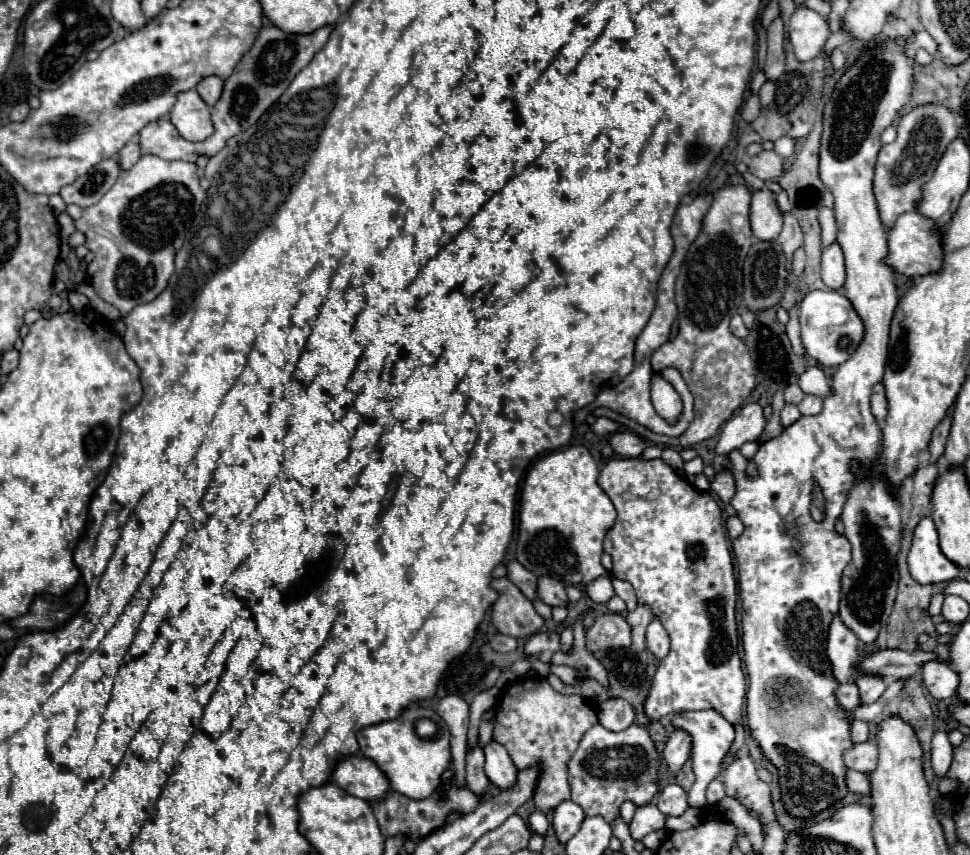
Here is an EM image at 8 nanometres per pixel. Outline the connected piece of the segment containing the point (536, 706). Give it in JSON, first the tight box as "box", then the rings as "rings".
{"box":[494,677,598,813],"rings":[[[524,677],[504,689],[502,699],[494,707],[494,741],[504,745],[514,765],[524,771],[532,763],[540,763],[540,783],[532,795],[536,809],[548,813],[562,801],[570,799],[568,759],[574,755],[584,733],[598,723],[596,705],[582,695],[560,695],[544,677]]]}

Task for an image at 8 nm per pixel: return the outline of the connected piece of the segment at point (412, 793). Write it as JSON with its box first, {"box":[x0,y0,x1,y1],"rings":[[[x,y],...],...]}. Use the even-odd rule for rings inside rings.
{"box":[356,705,452,799],"rings":[[[410,705],[398,719],[384,721],[378,725],[364,727],[356,733],[360,743],[360,753],[372,759],[388,777],[390,787],[410,799],[428,799],[434,795],[442,783],[442,773],[452,765],[450,755],[450,731],[446,723],[432,711],[418,705]],[[418,719],[432,719],[438,725],[438,733],[430,739],[422,739],[416,733]]]}

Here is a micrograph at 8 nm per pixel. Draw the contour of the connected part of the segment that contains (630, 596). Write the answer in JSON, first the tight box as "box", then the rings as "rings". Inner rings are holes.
{"box":[612,579,638,611],"rings":[[[614,579],[612,583],[614,583],[614,591],[616,591],[616,595],[618,595],[620,599],[626,601],[628,611],[634,611],[638,603],[636,603],[636,597],[634,597],[634,589],[632,589],[632,585],[630,585],[628,581],[620,581],[620,579]]]}

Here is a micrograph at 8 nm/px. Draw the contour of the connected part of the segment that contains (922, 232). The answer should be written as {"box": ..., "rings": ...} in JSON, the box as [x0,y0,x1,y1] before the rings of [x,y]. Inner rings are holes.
{"box":[886,211,942,277],"rings":[[[910,211],[898,217],[896,225],[888,231],[888,249],[890,255],[886,257],[886,263],[892,265],[898,273],[906,277],[924,277],[932,271],[940,271],[940,235],[942,227],[936,227],[932,219],[924,219],[918,211]]]}

